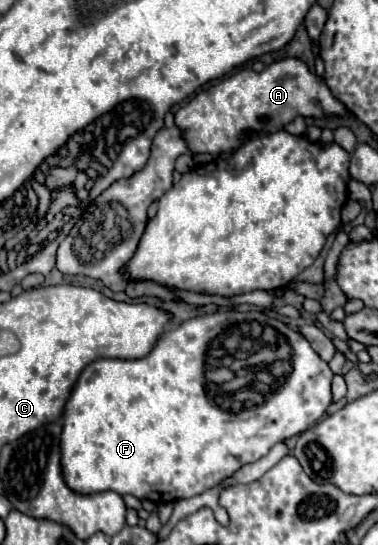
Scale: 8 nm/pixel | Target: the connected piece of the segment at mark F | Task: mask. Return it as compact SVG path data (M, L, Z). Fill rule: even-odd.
M219 311L179 323L165 331L151 353L141 359L97 359L83 369L63 413L61 467L69 489L81 495L115 491L153 503L189 499L223 483L243 465L259 461L275 443L303 433L323 417L331 405L333 373L309 341L299 331L261 311L235 311L235 321L237 317L251 317L251 341L257 349L267 349L267 367L259 367L259 391L235 391L233 399L225 393L227 399L221 405L203 377L205 349L213 337L233 323L231 313Z

